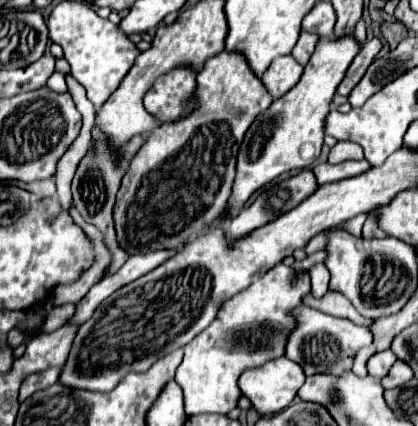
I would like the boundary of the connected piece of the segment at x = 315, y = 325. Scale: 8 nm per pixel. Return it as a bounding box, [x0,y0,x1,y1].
[285,305,373,375]

